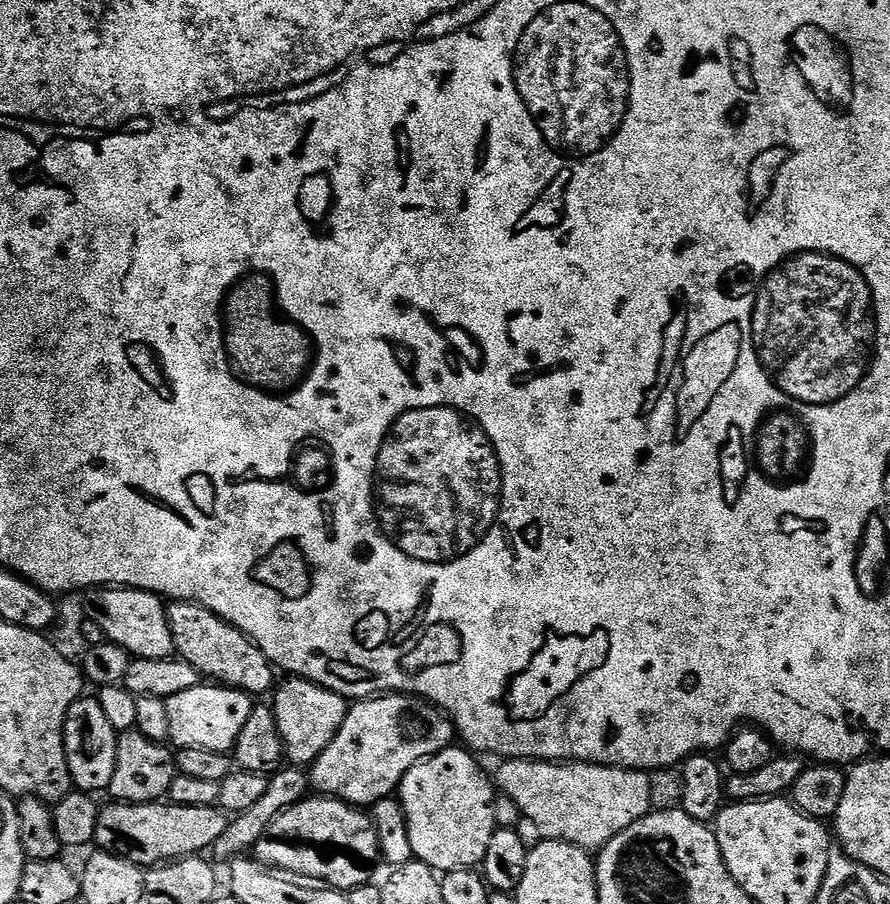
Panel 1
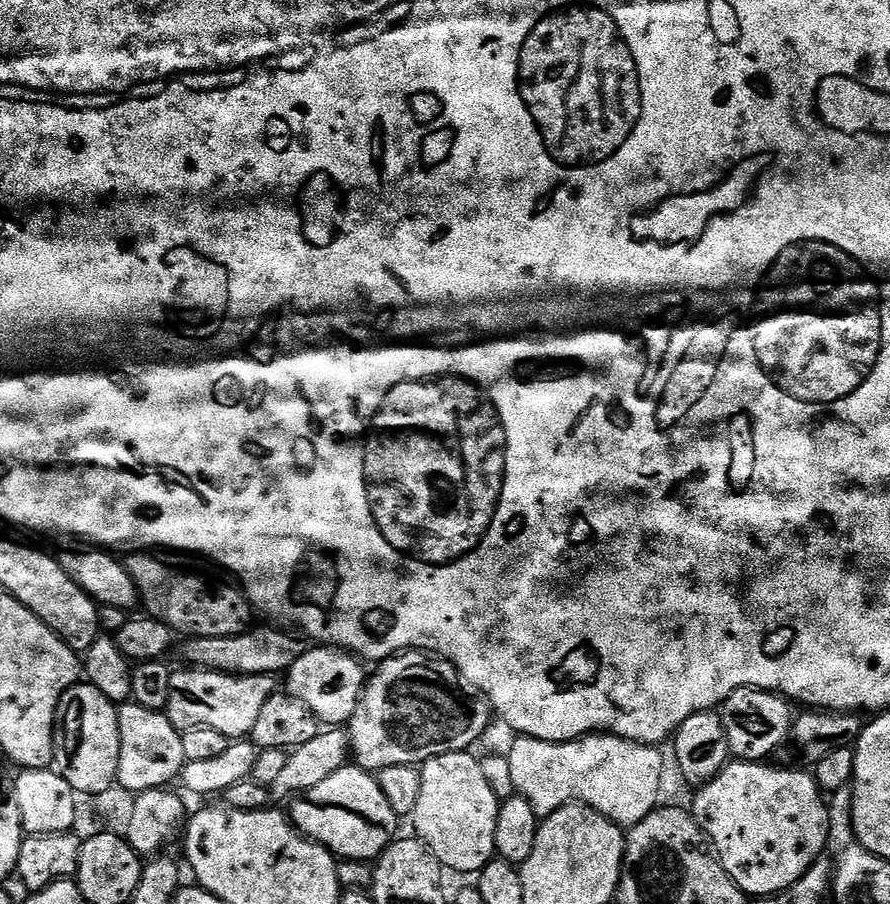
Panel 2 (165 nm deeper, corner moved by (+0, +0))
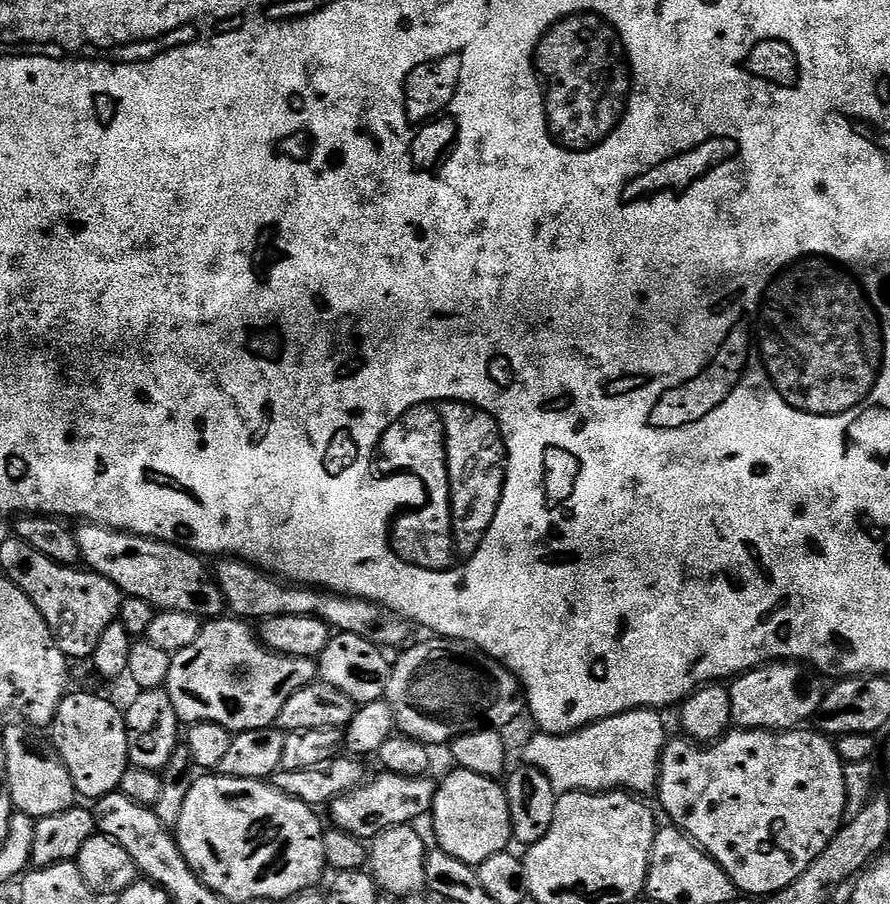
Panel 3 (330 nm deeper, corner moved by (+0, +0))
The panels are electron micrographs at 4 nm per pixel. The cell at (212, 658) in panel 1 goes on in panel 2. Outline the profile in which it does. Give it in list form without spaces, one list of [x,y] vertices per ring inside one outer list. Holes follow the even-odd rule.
[[[140,560],[131,566],[130,573],[136,584],[139,603],[142,608],[144,604],[148,611],[145,613],[173,633],[181,632],[181,637],[214,640],[241,636],[249,631],[253,623],[253,605],[249,604],[243,591],[231,583],[219,584],[216,580],[207,580],[206,577],[195,576],[192,572],[179,572],[158,560]]]

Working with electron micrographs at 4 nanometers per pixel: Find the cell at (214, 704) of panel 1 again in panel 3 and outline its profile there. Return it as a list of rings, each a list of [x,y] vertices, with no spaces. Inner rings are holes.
[[[240,618],[209,619],[201,627],[193,644],[173,655],[166,687],[170,694],[170,702],[174,702],[174,710],[185,725],[214,722],[218,726],[226,726],[226,730],[233,734],[273,727],[284,703],[292,695],[298,694],[298,690],[302,690],[317,679],[316,660],[269,652],[260,643],[259,635],[247,627],[251,628]]]

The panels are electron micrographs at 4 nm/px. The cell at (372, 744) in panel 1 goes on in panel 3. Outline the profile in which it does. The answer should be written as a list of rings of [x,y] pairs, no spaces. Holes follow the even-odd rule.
[[[428,638],[425,644],[413,643],[403,649],[404,656],[394,660],[392,673],[388,675],[388,685],[384,691],[384,699],[388,701],[392,711],[393,725],[399,735],[409,736],[419,744],[435,746],[447,745],[459,736],[470,735],[484,729],[501,729],[515,725],[516,720],[526,708],[524,693],[519,680],[513,672],[502,664],[481,655],[479,651],[454,640]]]

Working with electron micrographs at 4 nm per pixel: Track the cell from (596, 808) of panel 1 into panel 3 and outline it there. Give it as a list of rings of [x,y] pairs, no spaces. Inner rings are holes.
[[[635,708],[632,712],[623,712],[621,716],[614,718],[606,718],[599,720],[597,724],[589,724],[588,727],[580,729],[579,732],[570,732],[566,736],[553,736],[551,734],[536,734],[522,751],[524,757],[523,763],[530,768],[537,768],[542,770],[542,774],[546,774],[546,778],[550,778],[550,786],[554,786],[557,794],[566,792],[615,792],[623,790],[629,794],[644,794],[640,792],[648,792],[657,787],[658,777],[660,774],[660,756],[664,752],[664,745],[666,743],[666,735],[664,736],[664,720],[659,711],[651,708]]]

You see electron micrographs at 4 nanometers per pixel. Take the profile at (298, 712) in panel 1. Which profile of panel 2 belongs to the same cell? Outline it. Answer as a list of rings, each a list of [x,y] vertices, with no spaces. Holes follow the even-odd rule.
[[[312,646],[290,666],[286,691],[316,715],[324,726],[344,726],[351,720],[366,687],[365,665],[357,657],[327,646]]]

